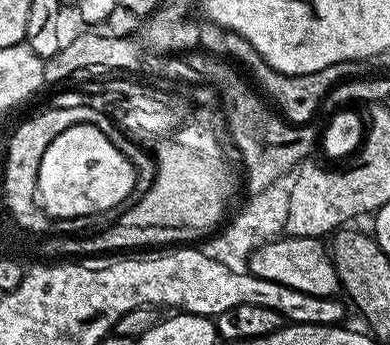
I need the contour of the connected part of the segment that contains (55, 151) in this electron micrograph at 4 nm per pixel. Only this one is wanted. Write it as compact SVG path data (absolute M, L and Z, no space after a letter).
M91 125L68 127L68 131L56 135L44 151L38 168L38 196L40 208L47 218L59 217L70 221L73 217L90 217L93 213L117 210L125 197L134 192L136 171L132 163L120 151L116 151L112 139Z

